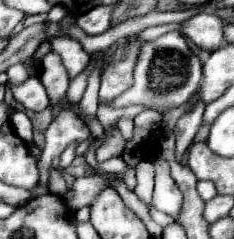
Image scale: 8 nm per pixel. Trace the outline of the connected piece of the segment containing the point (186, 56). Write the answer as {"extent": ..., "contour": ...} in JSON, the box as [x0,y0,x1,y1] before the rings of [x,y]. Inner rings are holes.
{"extent":[112,32,202,110],"contour":[[[168,32],[156,38],[154,42],[144,44],[138,50],[138,60],[134,68],[134,86],[124,92],[124,96],[116,98],[112,106],[122,108],[128,104],[146,104],[146,106],[164,106],[166,110],[172,110],[198,90],[202,78],[202,64],[198,56],[190,50],[186,38],[180,32]]]}

